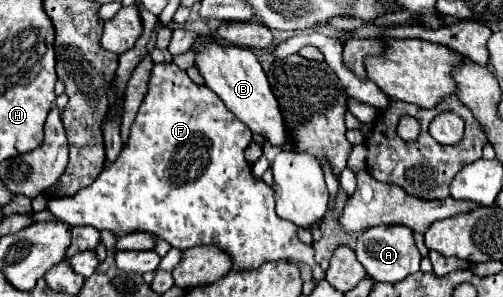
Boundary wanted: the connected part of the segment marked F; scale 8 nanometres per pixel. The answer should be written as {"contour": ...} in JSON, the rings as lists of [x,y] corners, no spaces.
{"contour":[[[153,63],[147,93],[131,125],[129,143],[123,147],[119,159],[109,171],[102,172],[93,185],[81,189],[81,193],[73,197],[51,199],[47,209],[69,225],[91,225],[99,231],[109,229],[117,235],[133,231],[155,233],[181,251],[195,245],[217,245],[229,253],[233,261],[231,269],[239,273],[259,269],[269,261],[305,263],[313,267],[313,247],[299,241],[297,225],[277,217],[273,189],[253,177],[251,165],[243,157],[251,139],[253,133],[247,125],[241,125],[207,85],[193,83],[175,63]]]}

